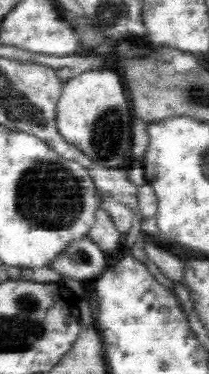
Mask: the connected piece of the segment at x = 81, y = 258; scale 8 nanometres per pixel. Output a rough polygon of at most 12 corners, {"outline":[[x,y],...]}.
{"outline":[[88,236],[48,264],[62,276],[92,280],[106,254]]}

